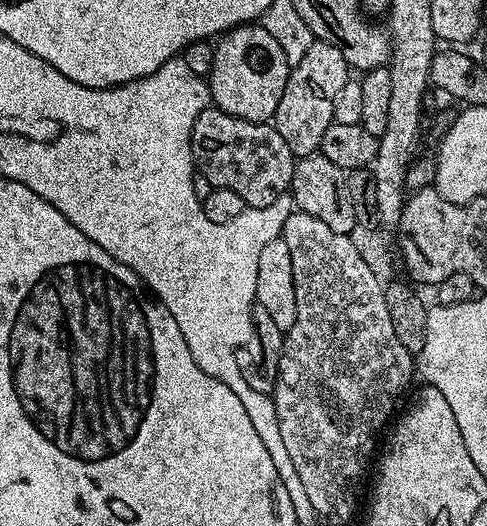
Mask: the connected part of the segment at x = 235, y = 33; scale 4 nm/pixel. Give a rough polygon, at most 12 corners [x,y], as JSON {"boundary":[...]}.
{"boundary":[[257,22],[214,43],[213,106],[273,120],[291,66]]}

